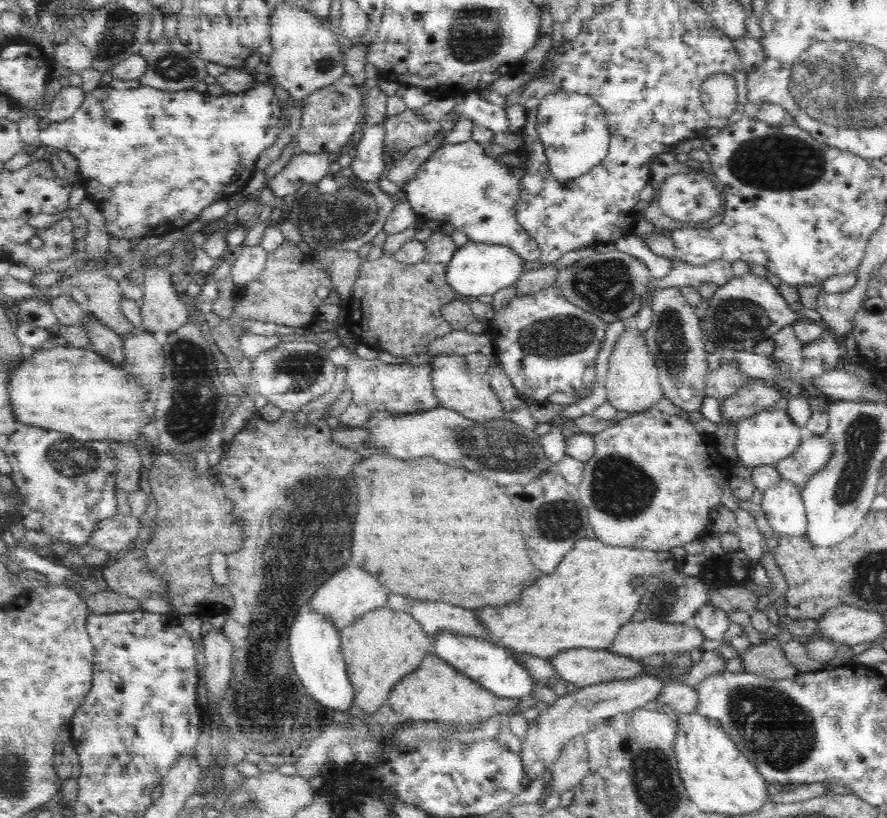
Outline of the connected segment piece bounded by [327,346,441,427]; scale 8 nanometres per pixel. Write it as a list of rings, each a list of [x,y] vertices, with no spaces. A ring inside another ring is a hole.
[[[342,346],[327,350],[329,359],[336,366],[344,368],[345,386],[352,392],[352,399],[339,418],[344,427],[360,427],[378,411],[415,413],[441,405],[431,383],[433,357],[420,366],[410,366],[407,363],[389,364],[378,359],[365,360],[357,355],[355,350]]]

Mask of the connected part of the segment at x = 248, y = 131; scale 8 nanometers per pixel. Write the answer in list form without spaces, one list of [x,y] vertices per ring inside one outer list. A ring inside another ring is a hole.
[[[256,81],[247,91],[231,92],[215,96],[209,93],[201,93],[194,89],[179,91],[163,91],[150,86],[140,84],[137,88],[119,90],[110,85],[96,87],[85,94],[84,102],[78,112],[72,118],[60,122],[49,122],[39,132],[38,142],[49,151],[66,151],[78,161],[78,181],[86,190],[89,200],[102,212],[105,219],[109,237],[130,240],[130,238],[165,237],[170,233],[184,228],[191,222],[196,221],[201,213],[216,204],[218,200],[227,200],[241,190],[257,171],[256,160],[258,156],[270,148],[282,128],[282,112],[279,102],[274,95],[276,85]]]

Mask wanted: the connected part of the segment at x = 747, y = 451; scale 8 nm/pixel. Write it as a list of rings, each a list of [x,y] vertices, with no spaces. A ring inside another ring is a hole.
[[[780,404],[777,408],[762,410],[750,418],[741,419],[736,427],[738,427],[735,440],[737,458],[744,466],[750,466],[753,469],[762,464],[775,464],[790,456],[806,435],[804,428],[792,422],[784,409],[784,404]]]

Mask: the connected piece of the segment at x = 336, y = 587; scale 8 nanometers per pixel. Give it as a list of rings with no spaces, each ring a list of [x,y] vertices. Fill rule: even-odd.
[[[348,564],[346,567],[337,570],[328,580],[320,585],[320,590],[307,603],[307,608],[314,612],[326,615],[336,628],[340,631],[348,624],[362,618],[366,612],[374,608],[388,607],[388,590],[376,580],[375,576],[368,574],[356,564]]]

